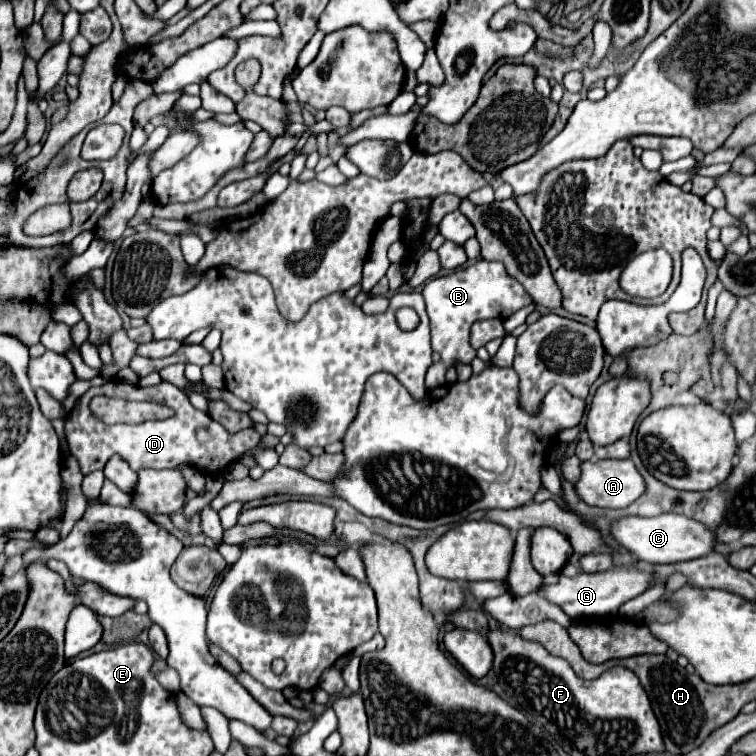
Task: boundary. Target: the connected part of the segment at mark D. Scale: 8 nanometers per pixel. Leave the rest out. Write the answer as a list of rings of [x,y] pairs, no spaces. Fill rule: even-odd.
[[[116,378],[104,386],[92,386],[80,398],[78,408],[74,408],[66,416],[64,428],[66,428],[66,436],[70,442],[70,452],[80,460],[82,474],[102,470],[106,460],[112,454],[120,454],[130,464],[132,470],[142,470],[142,468],[164,470],[164,468],[178,468],[182,464],[188,464],[202,474],[204,472],[224,474],[230,464],[234,464],[248,450],[256,448],[260,442],[260,434],[252,428],[240,430],[234,434],[224,430],[224,426],[218,424],[216,420],[212,420],[206,412],[196,410],[190,404],[190,400],[182,388],[178,388],[176,384],[166,382],[166,380],[156,386],[148,386],[148,388],[128,386]],[[94,396],[116,396],[122,400],[156,402],[156,404],[164,404],[164,406],[172,408],[174,414],[166,420],[148,420],[148,422],[140,422],[140,424],[104,424],[90,410],[90,400]]]

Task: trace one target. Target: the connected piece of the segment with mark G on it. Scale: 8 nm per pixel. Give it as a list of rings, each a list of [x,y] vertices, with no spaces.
[[[610,568],[606,572],[596,572],[596,574],[578,574],[578,576],[564,576],[560,574],[556,584],[546,584],[540,586],[538,594],[560,606],[570,618],[576,620],[592,620],[592,618],[602,618],[608,614],[616,614],[618,606],[624,604],[626,600],[632,600],[636,596],[640,596],[646,588],[648,582],[652,580],[652,574],[648,568],[638,570],[638,568]]]

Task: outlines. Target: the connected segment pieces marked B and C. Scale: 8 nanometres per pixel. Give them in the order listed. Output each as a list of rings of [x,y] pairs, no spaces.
[[[478,260],[474,266],[456,270],[452,274],[432,278],[426,282],[422,296],[426,300],[426,312],[432,330],[432,350],[440,354],[440,362],[434,362],[426,374],[426,390],[436,390],[446,384],[446,370],[456,364],[470,364],[476,358],[476,350],[468,342],[470,326],[476,320],[502,318],[502,312],[518,312],[520,308],[532,304],[532,298],[522,288],[518,280],[506,274],[502,262]]]
[[[660,514],[652,518],[642,516],[622,518],[612,524],[612,534],[624,548],[630,550],[632,556],[648,564],[674,564],[702,558],[706,554],[712,554],[714,546],[718,544],[714,530],[708,530],[702,522],[684,518],[680,514]]]

